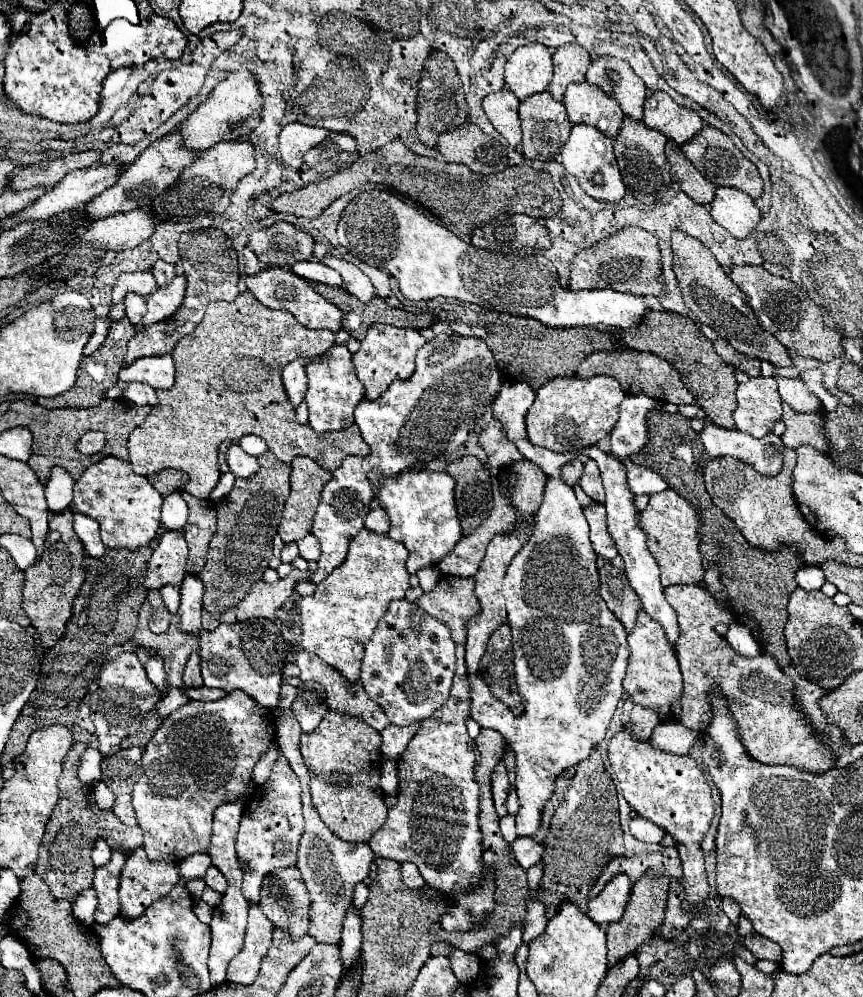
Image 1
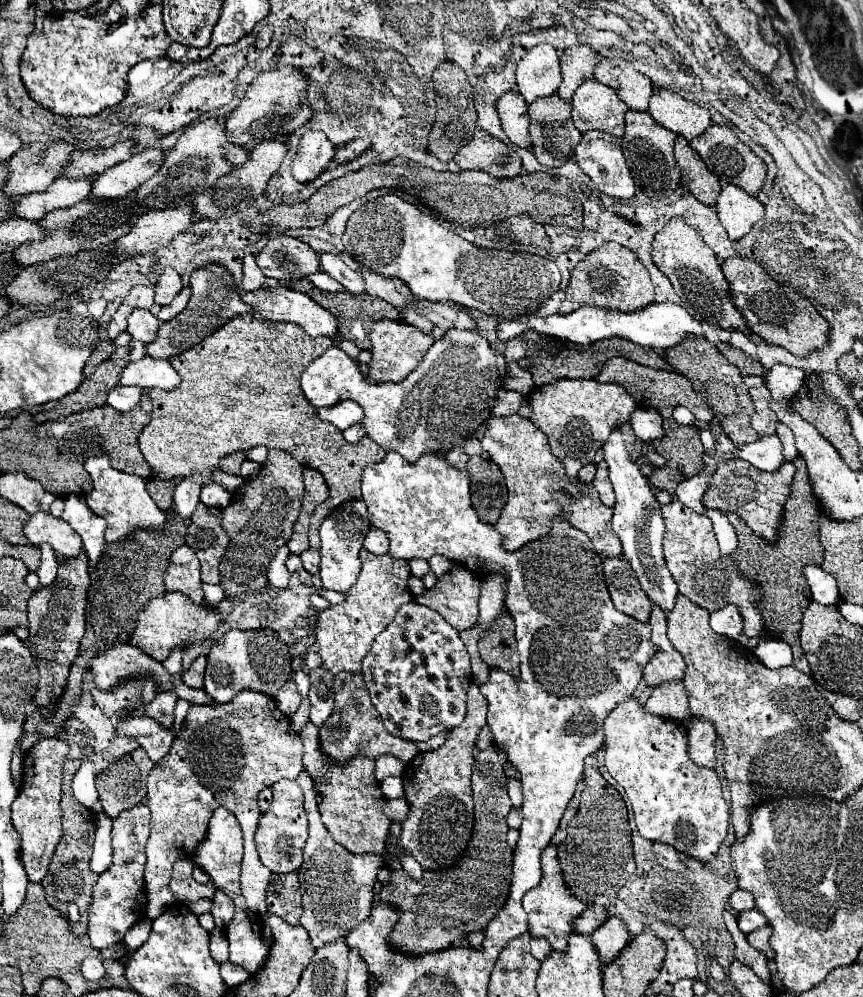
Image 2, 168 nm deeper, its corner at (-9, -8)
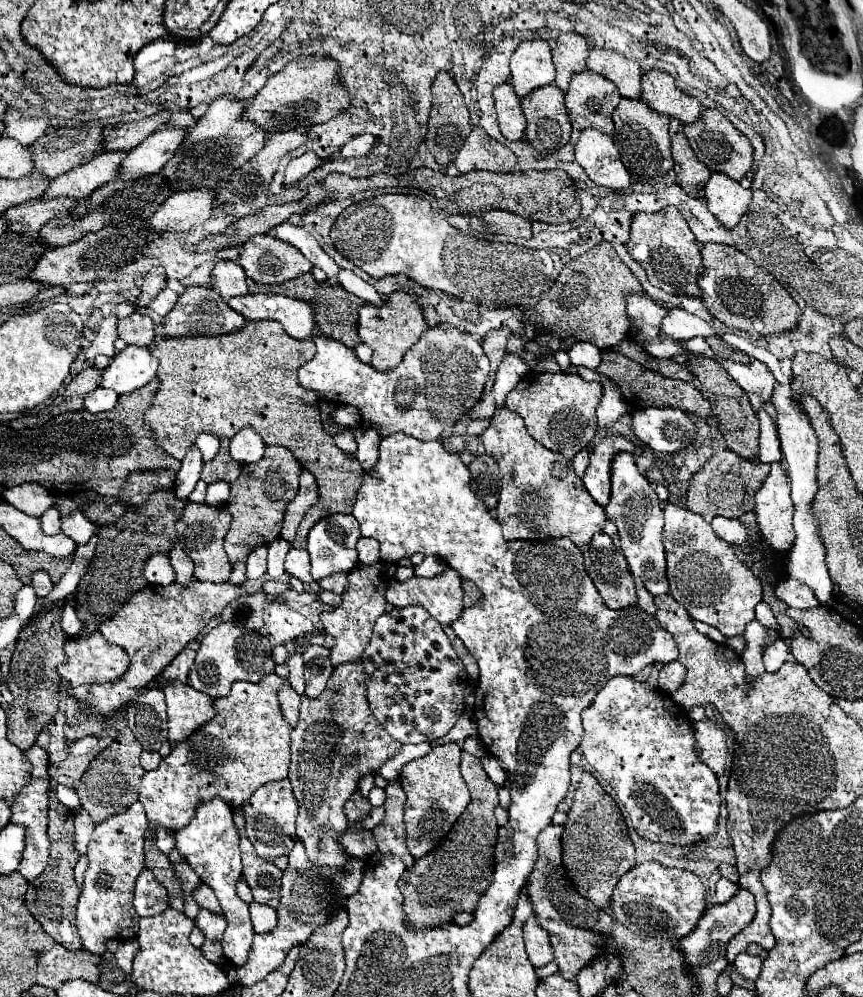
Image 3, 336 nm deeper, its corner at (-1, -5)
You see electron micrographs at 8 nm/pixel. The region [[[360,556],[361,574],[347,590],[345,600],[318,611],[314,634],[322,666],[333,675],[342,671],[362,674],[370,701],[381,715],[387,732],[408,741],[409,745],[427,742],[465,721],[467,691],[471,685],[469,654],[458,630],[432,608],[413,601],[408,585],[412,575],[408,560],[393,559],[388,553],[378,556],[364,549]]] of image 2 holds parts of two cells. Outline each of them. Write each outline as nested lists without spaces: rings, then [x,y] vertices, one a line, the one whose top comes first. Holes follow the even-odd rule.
[[[364,549],[360,556],[361,574],[357,582],[347,590],[343,602],[318,611],[314,628],[322,666],[333,675],[342,671],[360,674],[363,658],[371,650],[376,636],[387,628],[403,604],[413,601],[408,585],[412,575],[408,560],[393,559],[388,553],[378,556]]]
[[[412,601],[403,604],[387,628],[375,638],[371,650],[362,661],[363,681],[370,701],[389,734],[397,736],[409,745],[427,742],[443,731],[451,731],[465,721],[467,714],[467,691],[471,685],[469,654],[455,630],[435,610]]]

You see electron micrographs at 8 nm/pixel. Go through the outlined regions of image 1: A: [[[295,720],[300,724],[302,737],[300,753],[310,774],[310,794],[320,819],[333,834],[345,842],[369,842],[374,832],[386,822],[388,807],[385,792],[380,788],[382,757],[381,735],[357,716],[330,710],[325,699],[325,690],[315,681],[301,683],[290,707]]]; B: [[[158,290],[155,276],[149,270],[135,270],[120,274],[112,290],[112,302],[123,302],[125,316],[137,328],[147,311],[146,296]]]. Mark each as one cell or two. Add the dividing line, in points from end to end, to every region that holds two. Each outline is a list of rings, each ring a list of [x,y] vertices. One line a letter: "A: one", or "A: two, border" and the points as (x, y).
A: two, border (329, 709), (324, 714), (320, 723), (311, 732), (303, 733)
B: two, border (145, 296), (130, 291), (123, 298), (123, 301)

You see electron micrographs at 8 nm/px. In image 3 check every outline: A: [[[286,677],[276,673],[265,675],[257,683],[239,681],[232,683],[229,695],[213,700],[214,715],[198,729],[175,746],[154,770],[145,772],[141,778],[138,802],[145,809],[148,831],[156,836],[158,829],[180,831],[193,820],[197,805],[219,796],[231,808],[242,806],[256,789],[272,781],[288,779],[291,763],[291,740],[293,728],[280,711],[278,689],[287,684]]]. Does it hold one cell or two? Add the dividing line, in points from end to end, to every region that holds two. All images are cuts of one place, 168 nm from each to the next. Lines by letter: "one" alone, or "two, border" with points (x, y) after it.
A: one

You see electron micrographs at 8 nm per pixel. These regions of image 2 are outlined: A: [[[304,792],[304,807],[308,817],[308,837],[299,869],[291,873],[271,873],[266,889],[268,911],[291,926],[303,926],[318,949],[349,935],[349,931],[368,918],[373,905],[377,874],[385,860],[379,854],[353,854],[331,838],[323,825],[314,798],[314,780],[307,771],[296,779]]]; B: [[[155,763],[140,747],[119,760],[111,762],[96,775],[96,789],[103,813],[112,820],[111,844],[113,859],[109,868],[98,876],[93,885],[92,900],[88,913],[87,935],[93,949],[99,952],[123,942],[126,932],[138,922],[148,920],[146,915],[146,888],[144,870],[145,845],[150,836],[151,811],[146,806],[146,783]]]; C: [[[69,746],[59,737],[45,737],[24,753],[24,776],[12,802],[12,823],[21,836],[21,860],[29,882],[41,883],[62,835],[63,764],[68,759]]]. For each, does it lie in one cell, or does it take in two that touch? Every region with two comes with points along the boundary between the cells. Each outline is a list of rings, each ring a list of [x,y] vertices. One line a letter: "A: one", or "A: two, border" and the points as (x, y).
A: two, border (296, 871), (302, 907), (298, 920), (299, 924)
B: two, border (144, 802), (124, 809), (112, 821)
C: one

